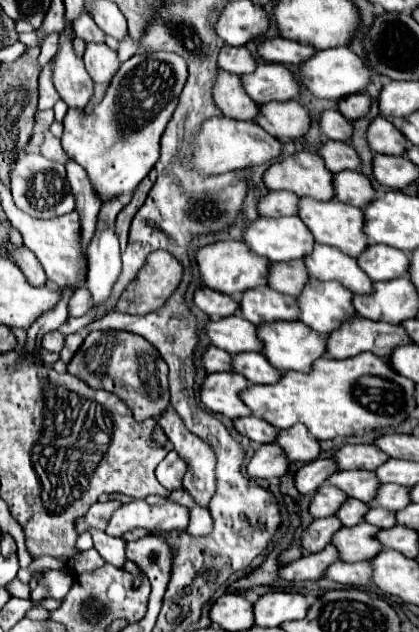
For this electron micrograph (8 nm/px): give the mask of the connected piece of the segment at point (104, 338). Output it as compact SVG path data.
M92 331L68 363L68 373L94 389L106 389L120 395L138 421L160 417L170 403L168 367L160 353L140 335L126 331Z

